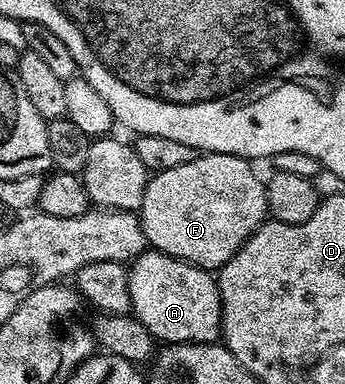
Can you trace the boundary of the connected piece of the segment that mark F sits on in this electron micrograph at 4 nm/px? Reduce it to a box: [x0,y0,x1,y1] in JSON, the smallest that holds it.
[140,153,268,273]

